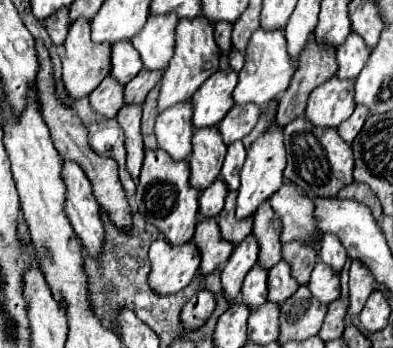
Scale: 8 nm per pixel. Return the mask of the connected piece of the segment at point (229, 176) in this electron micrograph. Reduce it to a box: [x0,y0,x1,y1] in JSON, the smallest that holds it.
[222,140,246,190]

